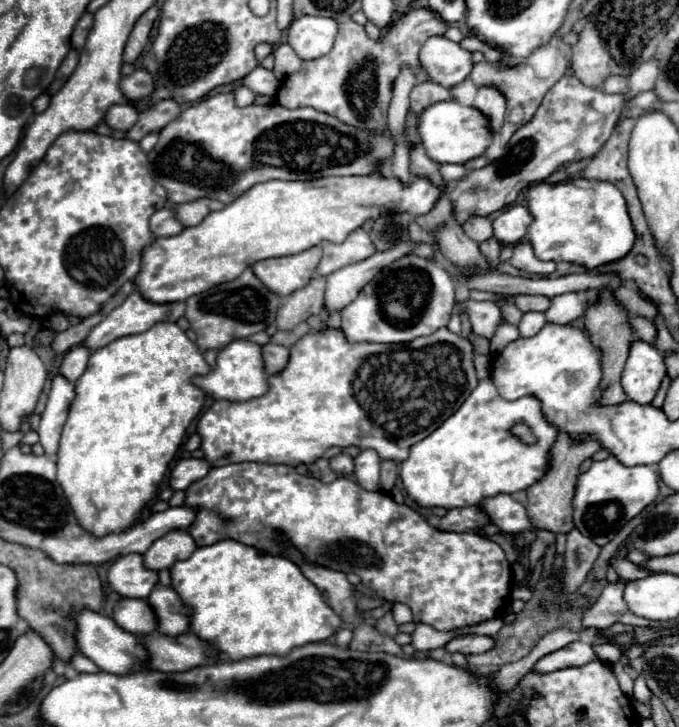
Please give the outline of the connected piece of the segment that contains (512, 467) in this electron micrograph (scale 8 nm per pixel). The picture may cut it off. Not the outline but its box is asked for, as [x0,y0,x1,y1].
[400,380,558,508]

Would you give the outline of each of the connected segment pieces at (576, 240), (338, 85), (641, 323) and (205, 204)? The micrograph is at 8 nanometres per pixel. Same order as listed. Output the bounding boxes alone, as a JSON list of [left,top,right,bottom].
[[528,178,636,270],[276,8,446,130],[628,318,658,344],[178,200,224,226]]

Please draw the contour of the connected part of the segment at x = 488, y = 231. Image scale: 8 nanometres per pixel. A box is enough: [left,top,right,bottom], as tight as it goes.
[464,216,494,244]

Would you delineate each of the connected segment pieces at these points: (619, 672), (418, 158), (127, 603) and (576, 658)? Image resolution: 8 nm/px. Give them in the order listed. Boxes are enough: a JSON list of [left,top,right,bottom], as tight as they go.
[[612,662,634,694],[410,146,444,186],[112,598,156,636],[534,642,596,672]]

